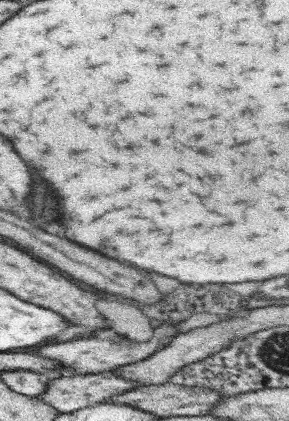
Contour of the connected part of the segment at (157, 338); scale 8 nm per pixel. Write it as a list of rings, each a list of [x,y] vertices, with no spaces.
[[[161,324],[153,328],[152,331],[153,333],[149,340],[144,342],[127,341],[127,339],[123,339],[123,337],[119,337],[119,339],[115,339],[115,341],[111,341],[111,339],[105,339],[105,341],[97,341],[97,339],[77,339],[77,341],[67,341],[67,343],[45,345],[45,347],[41,347],[37,353],[59,361],[59,363],[67,369],[65,373],[81,373],[81,375],[98,374],[99,372],[111,371],[111,369],[121,367],[121,365],[127,365],[127,363],[137,363],[137,361],[149,357],[149,355],[157,351],[157,347],[161,345],[163,339],[169,339],[169,337],[175,337],[175,335],[179,334],[179,326],[177,326],[177,324]]]

